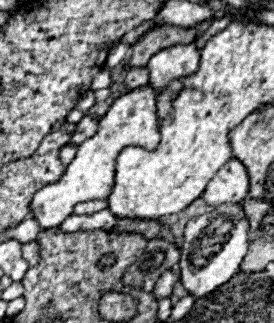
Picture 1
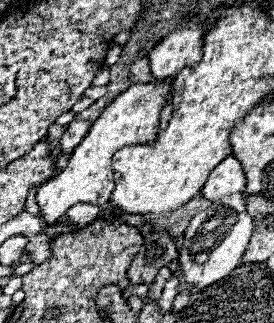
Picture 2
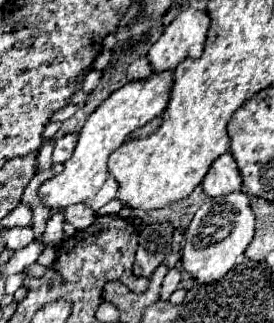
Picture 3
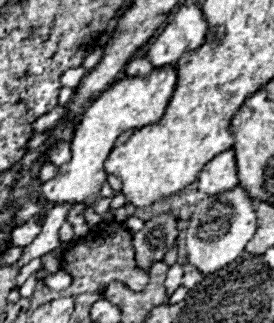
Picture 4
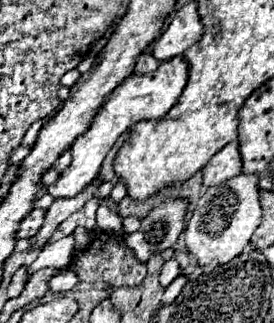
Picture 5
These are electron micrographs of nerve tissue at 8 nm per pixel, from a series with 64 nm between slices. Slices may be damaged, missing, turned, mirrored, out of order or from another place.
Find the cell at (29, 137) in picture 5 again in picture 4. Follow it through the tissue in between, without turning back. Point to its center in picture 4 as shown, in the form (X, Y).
(53, 118)

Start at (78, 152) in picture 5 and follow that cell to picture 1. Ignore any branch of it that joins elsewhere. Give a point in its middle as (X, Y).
(133, 121)

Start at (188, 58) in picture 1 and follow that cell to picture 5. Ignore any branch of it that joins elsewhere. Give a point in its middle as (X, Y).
(186, 29)

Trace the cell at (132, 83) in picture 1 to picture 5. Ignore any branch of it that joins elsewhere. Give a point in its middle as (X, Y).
(146, 64)

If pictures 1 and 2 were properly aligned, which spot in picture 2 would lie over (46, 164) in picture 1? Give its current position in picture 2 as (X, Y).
(46, 163)

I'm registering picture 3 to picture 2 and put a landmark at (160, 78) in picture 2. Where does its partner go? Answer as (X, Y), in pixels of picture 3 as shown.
(159, 78)

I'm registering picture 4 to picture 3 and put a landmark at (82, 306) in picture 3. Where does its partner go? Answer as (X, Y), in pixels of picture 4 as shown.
(81, 305)

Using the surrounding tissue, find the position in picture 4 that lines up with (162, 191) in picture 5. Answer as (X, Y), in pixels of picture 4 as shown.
(159, 189)

